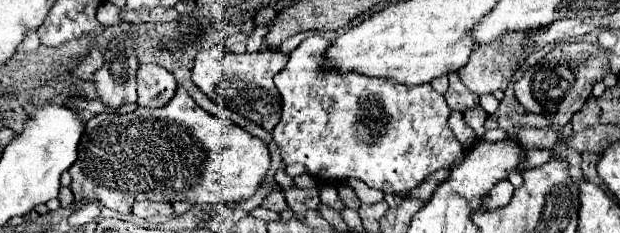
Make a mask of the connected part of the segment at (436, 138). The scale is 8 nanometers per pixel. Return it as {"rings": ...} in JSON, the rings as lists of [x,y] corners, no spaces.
{"rings":[[[319,33],[309,35],[295,51],[289,53],[289,63],[275,75],[275,85],[283,97],[281,121],[273,129],[273,141],[281,151],[281,159],[289,165],[299,161],[313,177],[321,181],[357,179],[383,193],[407,195],[419,187],[431,173],[453,167],[463,155],[463,145],[455,139],[447,121],[451,109],[443,95],[439,95],[429,83],[407,87],[397,81],[383,81],[383,77],[363,77],[359,73],[343,73],[337,67],[327,65],[329,39]]]}

